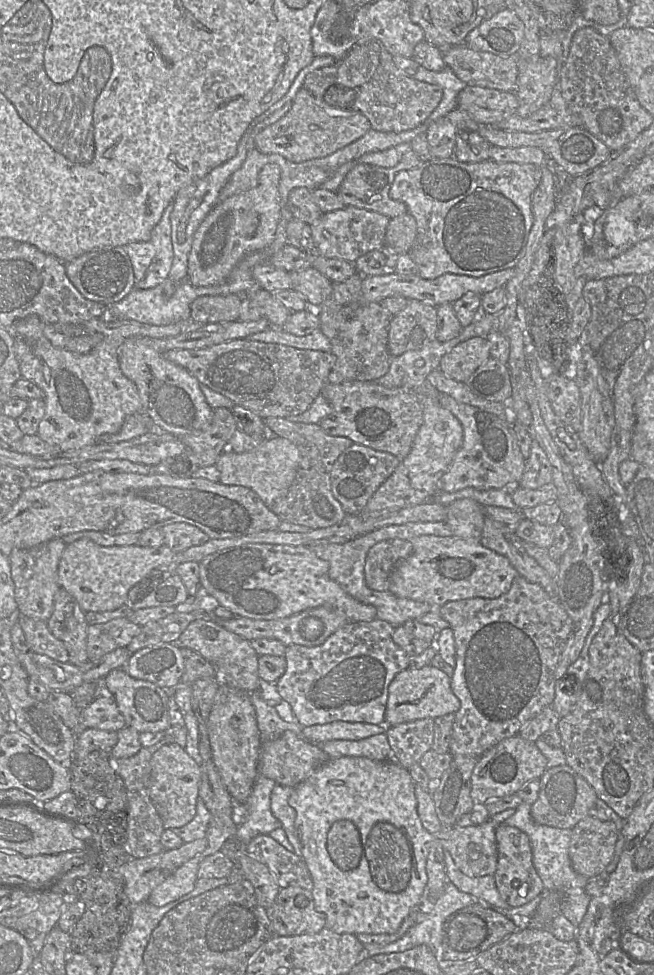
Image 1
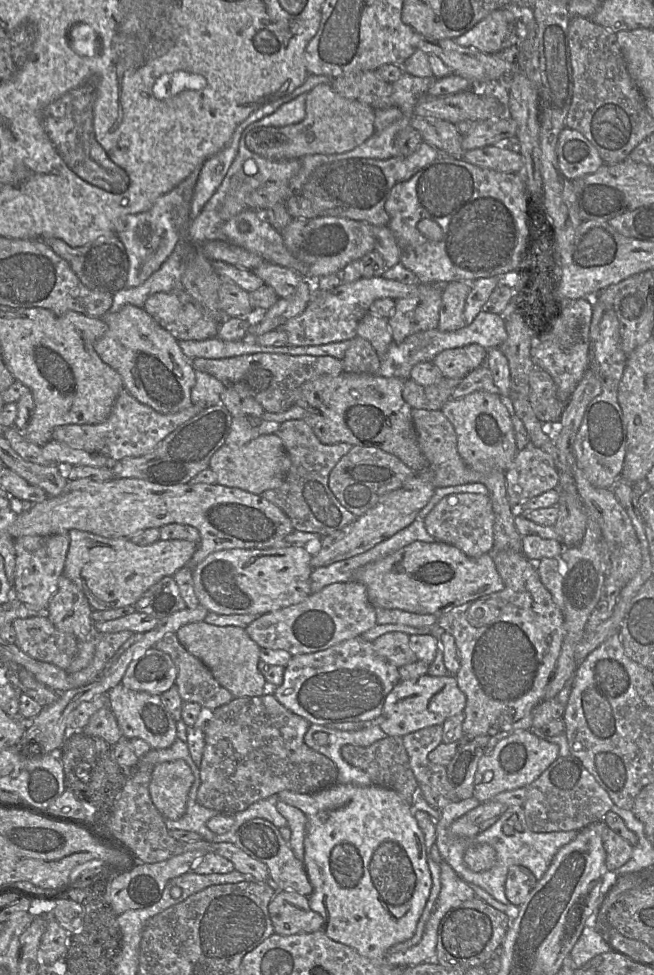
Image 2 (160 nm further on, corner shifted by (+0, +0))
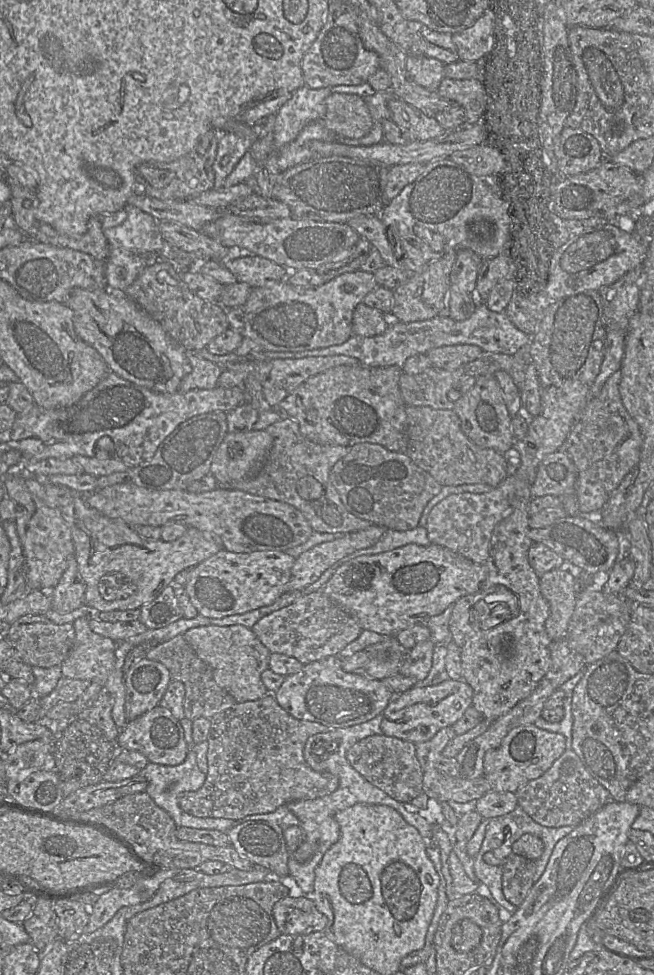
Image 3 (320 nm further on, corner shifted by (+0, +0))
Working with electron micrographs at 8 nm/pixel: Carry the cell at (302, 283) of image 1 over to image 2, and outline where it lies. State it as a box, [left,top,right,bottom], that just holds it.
[253,261,306,298]

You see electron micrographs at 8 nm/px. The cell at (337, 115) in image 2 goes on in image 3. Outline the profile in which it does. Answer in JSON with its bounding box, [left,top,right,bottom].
[324,92,373,138]

